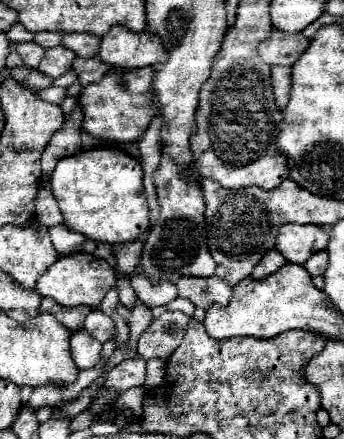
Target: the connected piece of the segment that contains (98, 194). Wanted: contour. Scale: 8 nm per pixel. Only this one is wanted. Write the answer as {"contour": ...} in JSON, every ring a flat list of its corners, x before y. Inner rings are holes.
{"contour":[[94,147,58,161,50,177,52,193,64,215,64,225,98,243,126,243,138,239,148,227,148,203,138,159,116,147]]}

